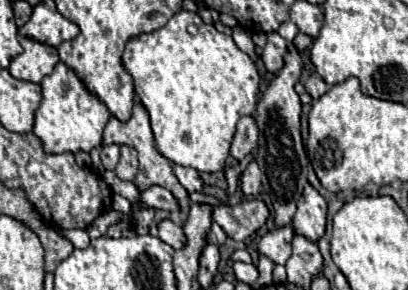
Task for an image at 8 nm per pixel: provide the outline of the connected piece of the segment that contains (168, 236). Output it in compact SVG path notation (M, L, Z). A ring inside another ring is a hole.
M162 221L162 223L158 225L158 231L160 231L158 237L160 237L164 243L168 243L170 247L182 249L182 245L186 245L186 235L184 235L184 231L182 231L178 225L174 225L172 221Z

